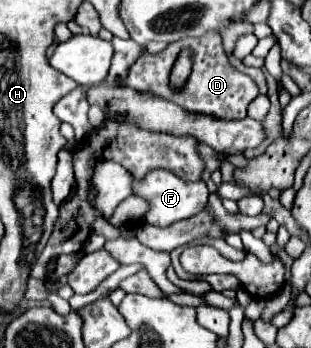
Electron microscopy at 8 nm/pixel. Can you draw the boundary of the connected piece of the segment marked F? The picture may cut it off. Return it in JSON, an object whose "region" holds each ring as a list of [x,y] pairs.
{"region":[[[150,170],[144,178],[132,178],[132,194],[144,198],[150,206],[146,212],[146,222],[154,226],[168,226],[178,220],[190,218],[204,210],[208,202],[208,188],[204,182],[184,182],[176,174],[170,174],[168,170]]]}

